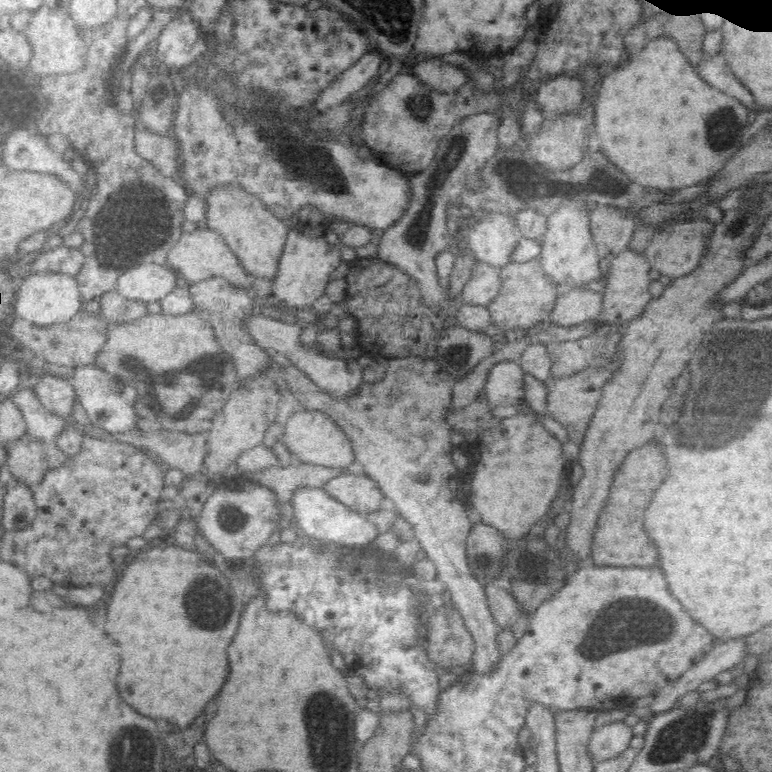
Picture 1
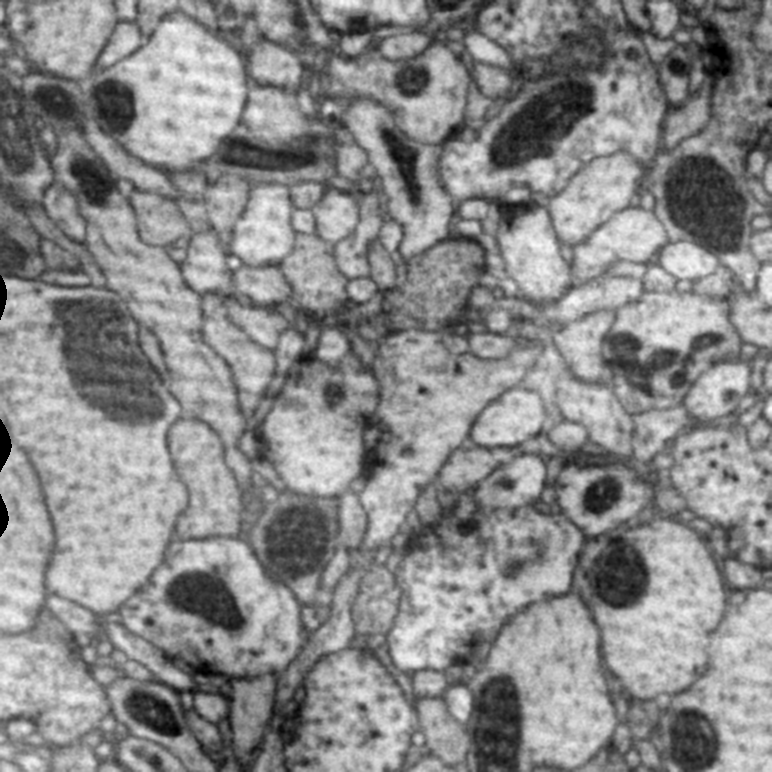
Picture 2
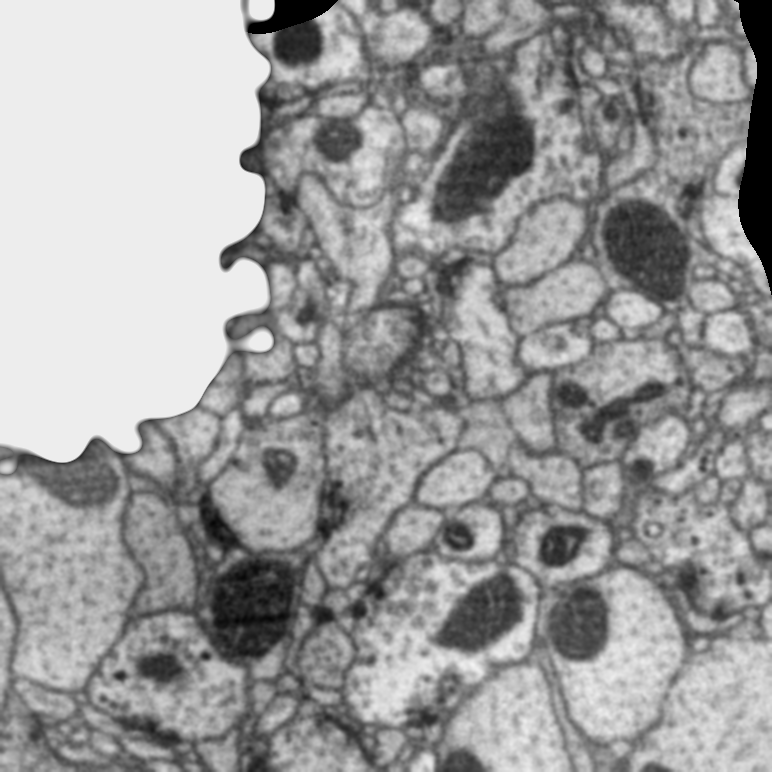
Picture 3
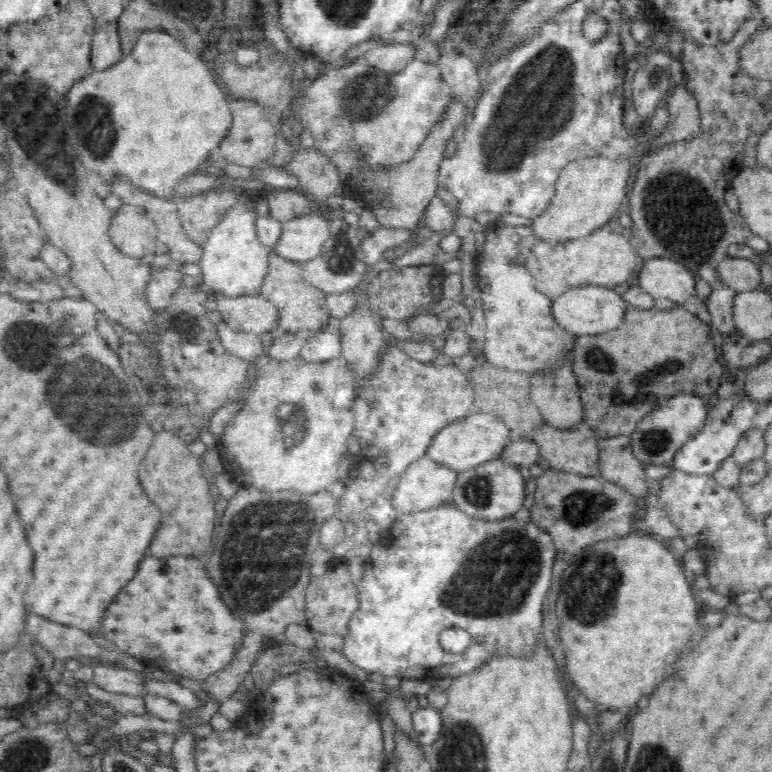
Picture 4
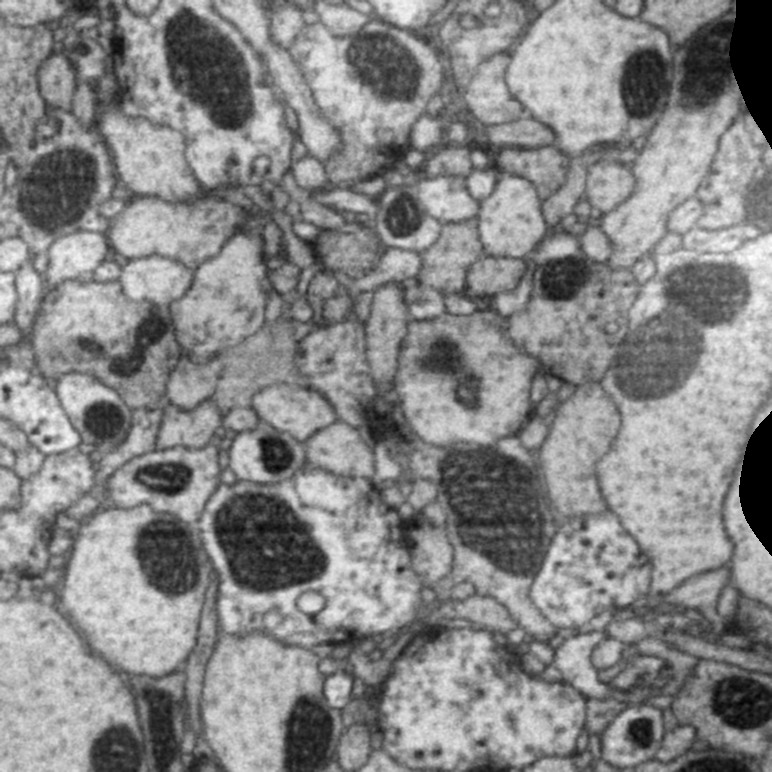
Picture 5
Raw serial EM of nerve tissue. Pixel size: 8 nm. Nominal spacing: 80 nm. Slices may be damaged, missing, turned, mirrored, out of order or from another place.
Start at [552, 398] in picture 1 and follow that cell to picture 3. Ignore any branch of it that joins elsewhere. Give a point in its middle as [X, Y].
[193, 432]

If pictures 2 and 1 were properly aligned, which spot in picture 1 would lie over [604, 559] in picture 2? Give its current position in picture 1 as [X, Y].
[223, 580]

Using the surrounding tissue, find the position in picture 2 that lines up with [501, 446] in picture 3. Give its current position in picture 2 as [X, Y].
[554, 388]

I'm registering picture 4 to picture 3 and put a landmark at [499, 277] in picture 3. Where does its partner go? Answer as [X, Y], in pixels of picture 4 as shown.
[530, 242]

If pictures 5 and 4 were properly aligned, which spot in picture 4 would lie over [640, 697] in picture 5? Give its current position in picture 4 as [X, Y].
[130, 745]

